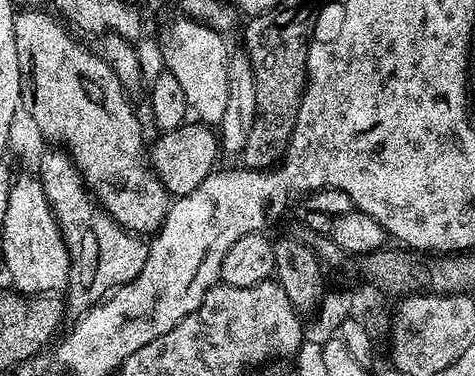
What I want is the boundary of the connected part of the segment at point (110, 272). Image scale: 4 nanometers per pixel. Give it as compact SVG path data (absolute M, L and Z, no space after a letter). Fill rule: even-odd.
M42 152L39 180L71 259L71 275L67 290L67 309L70 314L82 315L95 305L100 305L120 285L130 285L147 263L148 244L138 234L129 232L109 212L97 203L85 186L77 164L68 152ZM142 241L142 242L141 242Z

